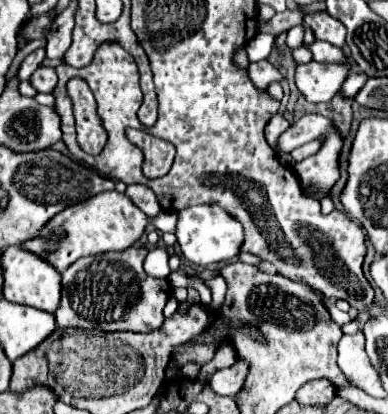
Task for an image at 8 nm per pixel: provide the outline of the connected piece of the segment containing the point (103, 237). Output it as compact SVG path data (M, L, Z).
M105 191L101 195L95 195L87 201L81 201L73 207L67 207L59 215L55 215L43 229L43 233L21 247L31 249L33 253L47 259L53 267L59 271L65 271L71 263L75 263L79 257L85 255L99 255L105 251L123 251L131 247L145 231L145 227L153 223L161 233L175 233L177 225L177 213L161 211L157 217L149 219L141 209L133 205L133 201L125 193L117 191Z

